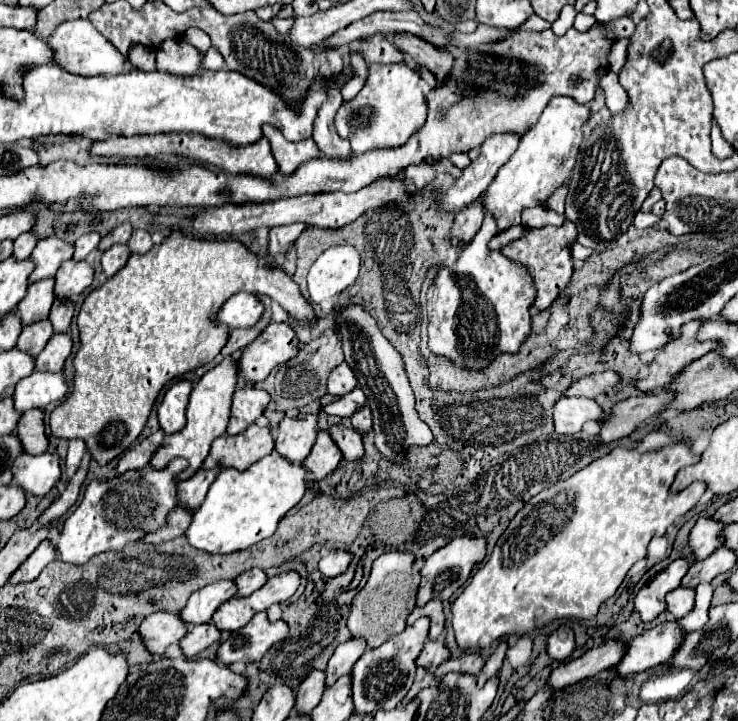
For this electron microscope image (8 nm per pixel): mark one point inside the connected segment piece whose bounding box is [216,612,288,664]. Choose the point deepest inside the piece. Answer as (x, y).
(250, 643)

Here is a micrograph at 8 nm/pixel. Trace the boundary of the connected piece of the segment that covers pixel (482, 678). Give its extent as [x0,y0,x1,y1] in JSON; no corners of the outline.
[478,640,508,686]

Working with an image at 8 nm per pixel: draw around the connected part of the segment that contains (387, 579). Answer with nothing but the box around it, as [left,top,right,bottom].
[348,552,420,648]

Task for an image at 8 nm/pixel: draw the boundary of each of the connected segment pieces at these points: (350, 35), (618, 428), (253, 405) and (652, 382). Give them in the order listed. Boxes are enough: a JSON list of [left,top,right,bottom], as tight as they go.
[[320,12,450,48],[598,390,664,444],[226,386,270,436],[634,322,712,392]]

